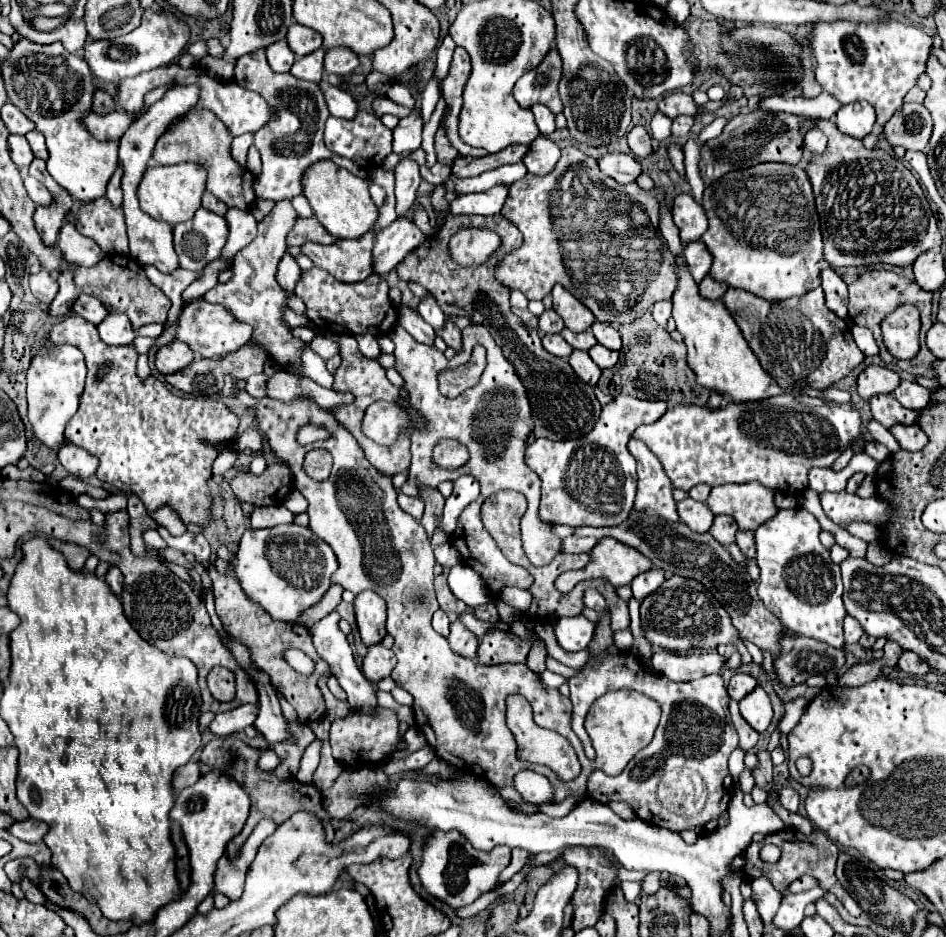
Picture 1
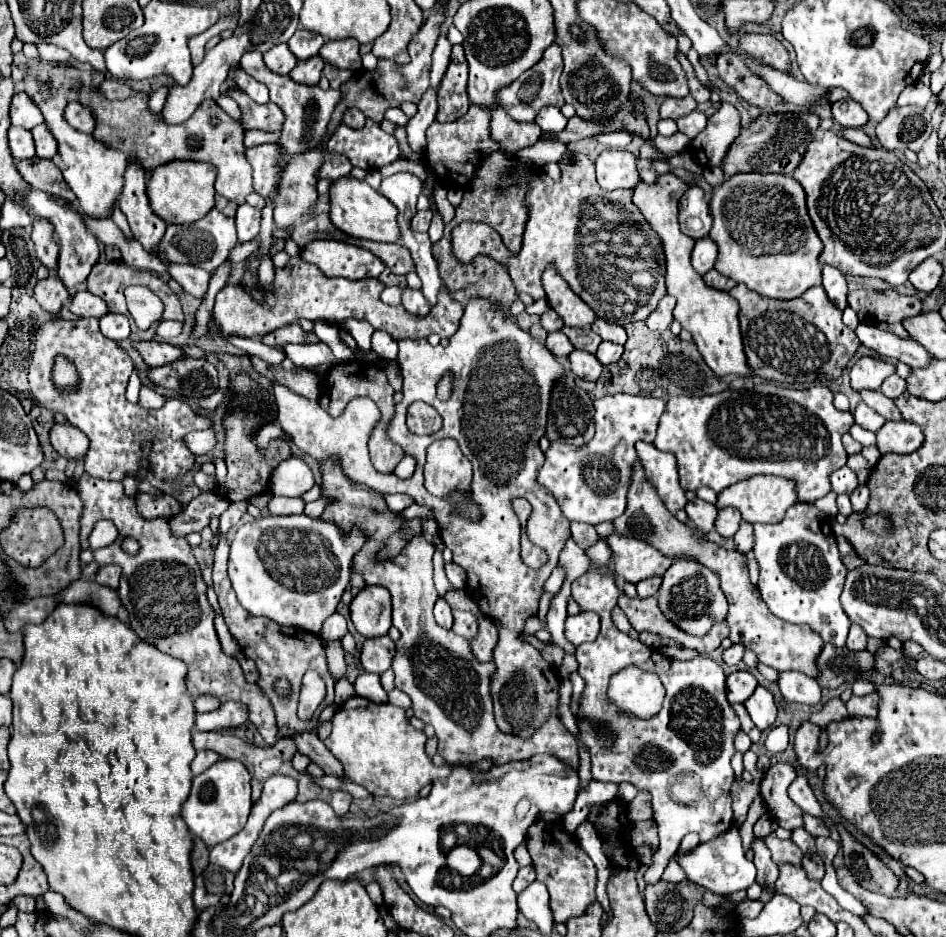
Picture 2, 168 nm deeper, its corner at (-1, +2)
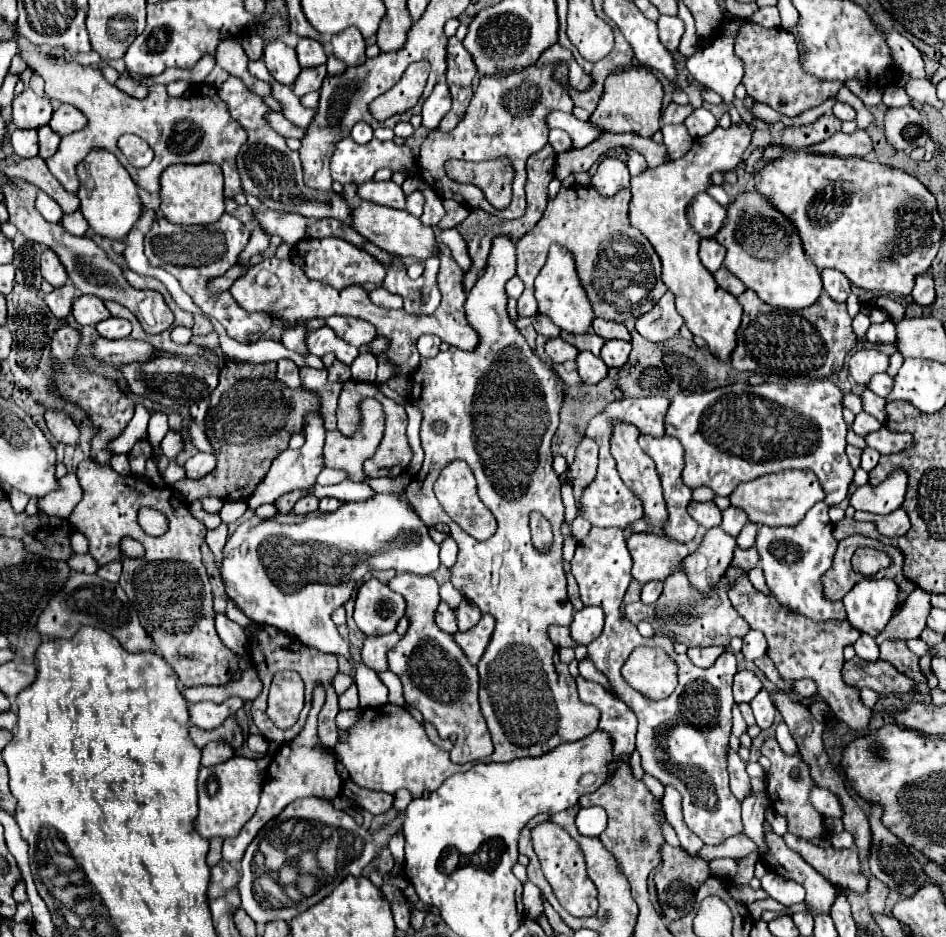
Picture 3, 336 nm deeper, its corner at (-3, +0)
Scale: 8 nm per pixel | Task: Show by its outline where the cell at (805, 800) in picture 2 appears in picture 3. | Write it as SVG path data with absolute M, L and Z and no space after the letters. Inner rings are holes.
M812 787L810 791L810 803L822 817L842 817L842 807L840 801L822 787Z

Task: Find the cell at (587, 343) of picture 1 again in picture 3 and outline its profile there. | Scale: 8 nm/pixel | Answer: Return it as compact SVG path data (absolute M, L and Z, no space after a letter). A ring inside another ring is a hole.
M562 331L560 335L564 341L568 341L570 345L574 345L578 351L590 351L594 355L600 353L602 345L604 345L604 339L596 333L582 333L582 335L574 335L574 333L566 333Z

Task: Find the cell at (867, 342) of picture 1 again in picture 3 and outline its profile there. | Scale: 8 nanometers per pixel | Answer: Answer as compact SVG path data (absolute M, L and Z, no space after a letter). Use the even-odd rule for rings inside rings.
M884 321L880 325L870 325L866 339L872 345L892 345L892 347L896 347L896 325L892 321Z

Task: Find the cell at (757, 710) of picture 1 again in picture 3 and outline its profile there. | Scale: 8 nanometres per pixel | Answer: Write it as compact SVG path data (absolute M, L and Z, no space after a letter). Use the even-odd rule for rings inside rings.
M762 689L750 703L752 711L754 711L754 717L756 717L756 723L760 729L770 729L772 723L774 723L774 715L776 715L776 705L772 701L772 697L768 695L766 689Z

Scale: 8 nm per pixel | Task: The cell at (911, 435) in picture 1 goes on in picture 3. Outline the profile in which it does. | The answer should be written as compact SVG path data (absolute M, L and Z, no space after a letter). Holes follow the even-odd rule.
M882 425L878 431L868 433L866 437L866 445L874 447L878 453L882 455L890 455L890 453L902 453L912 445L912 435L910 433L898 433L898 431L890 431L886 429L886 425Z

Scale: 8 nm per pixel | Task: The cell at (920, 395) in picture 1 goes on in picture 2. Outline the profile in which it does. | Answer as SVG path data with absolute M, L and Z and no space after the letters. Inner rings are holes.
M890 375L890 377L886 377L886 379L884 379L884 383L882 383L880 391L882 391L886 397L896 399L898 395L902 395L902 393L906 391L906 381L904 381L904 379L900 379L898 375Z

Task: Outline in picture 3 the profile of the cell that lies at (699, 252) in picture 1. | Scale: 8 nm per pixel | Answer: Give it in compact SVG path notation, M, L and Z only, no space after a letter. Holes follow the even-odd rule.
M714 237L700 241L700 261L710 273L714 273L722 267L724 255L726 255L726 249Z

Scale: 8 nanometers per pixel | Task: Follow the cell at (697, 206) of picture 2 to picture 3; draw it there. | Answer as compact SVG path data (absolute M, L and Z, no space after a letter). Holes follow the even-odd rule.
M706 193L696 195L688 209L688 221L700 237L714 237L724 225L724 219L726 209Z

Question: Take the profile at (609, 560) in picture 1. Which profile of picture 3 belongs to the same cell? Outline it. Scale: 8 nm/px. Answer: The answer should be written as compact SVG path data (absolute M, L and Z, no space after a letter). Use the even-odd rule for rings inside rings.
M632 533L626 543L634 561L632 579L640 585L648 581L664 581L690 553L684 543L654 533Z

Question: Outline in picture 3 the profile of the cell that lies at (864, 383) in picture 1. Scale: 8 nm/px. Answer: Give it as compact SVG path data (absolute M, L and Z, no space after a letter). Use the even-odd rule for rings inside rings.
M862 349L850 357L850 375L858 385L868 385L872 375L888 369L890 357L878 349Z

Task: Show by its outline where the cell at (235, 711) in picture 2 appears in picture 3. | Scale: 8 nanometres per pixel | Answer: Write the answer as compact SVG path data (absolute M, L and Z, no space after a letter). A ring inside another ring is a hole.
M230 697L220 705L210 703L210 701L194 703L188 707L190 709L190 721L192 721L192 725L196 725L200 729L216 729L228 717L232 717L242 705L244 705L244 701L240 697Z

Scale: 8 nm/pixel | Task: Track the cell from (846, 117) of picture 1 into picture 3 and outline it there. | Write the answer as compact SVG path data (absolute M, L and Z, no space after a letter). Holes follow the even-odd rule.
M836 103L834 105L834 115L840 121L854 121L856 119L856 111L850 105L846 105L846 103Z

